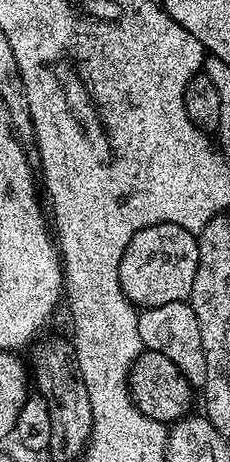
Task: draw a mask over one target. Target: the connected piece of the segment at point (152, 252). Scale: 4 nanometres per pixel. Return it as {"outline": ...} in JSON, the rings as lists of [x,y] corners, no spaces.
{"outline":[[[159,223],[151,227],[143,227],[127,243],[127,251],[123,251],[123,259],[119,263],[119,283],[123,287],[123,295],[135,307],[150,309],[151,307],[163,307],[163,303],[179,303],[189,300],[191,283],[195,283],[195,271],[199,267],[199,247],[194,234],[189,233],[183,227],[175,223]]]}

